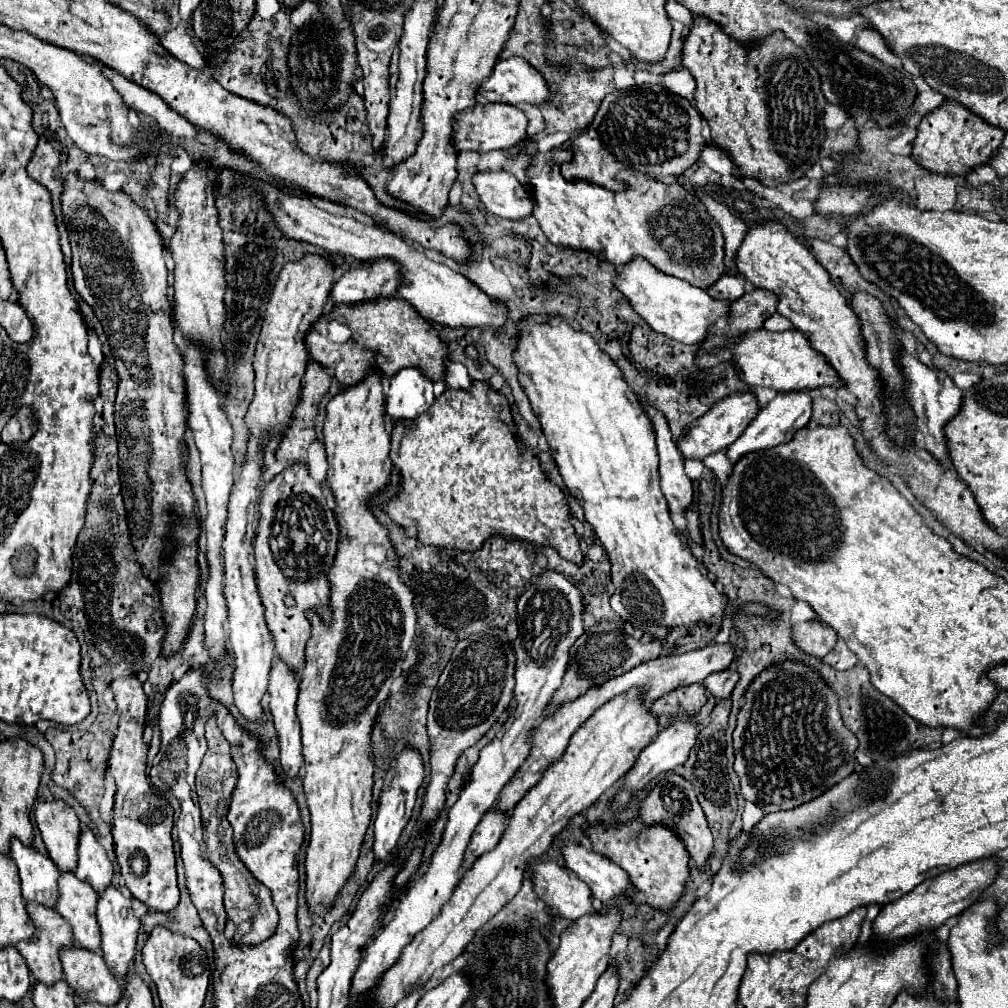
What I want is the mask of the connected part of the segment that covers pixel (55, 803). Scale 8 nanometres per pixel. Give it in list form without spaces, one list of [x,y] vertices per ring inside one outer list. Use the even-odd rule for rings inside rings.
[[[50,800],[36,804],[34,816],[48,856],[62,872],[74,872],[76,844],[80,840],[80,822],[74,810],[62,800]]]

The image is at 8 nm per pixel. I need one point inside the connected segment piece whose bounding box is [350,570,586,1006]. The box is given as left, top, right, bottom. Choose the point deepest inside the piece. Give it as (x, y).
(551, 611)

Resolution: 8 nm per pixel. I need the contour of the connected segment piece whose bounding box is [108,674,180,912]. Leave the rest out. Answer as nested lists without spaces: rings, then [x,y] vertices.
[[[118,676],[110,684],[114,700],[118,704],[120,726],[112,742],[110,752],[110,774],[116,784],[114,796],[114,816],[112,816],[112,836],[114,850],[120,864],[120,874],[126,880],[128,890],[136,900],[158,912],[170,912],[176,908],[180,892],[176,886],[176,862],[174,862],[174,842],[172,842],[172,806],[152,792],[146,780],[146,752],[148,746],[142,740],[148,698],[142,690],[142,682],[130,676]]]

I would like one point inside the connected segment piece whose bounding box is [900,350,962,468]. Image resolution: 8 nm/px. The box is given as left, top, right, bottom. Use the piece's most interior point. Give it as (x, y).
(934, 399)

